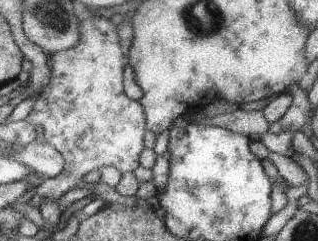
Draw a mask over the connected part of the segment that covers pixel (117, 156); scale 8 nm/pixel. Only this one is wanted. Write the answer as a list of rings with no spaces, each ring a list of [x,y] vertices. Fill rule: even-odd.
[[[89,17],[81,22],[80,43],[69,50],[53,54],[53,76],[48,87],[37,95],[38,101],[29,118],[35,126],[41,125],[45,130],[45,138],[54,147],[65,153],[68,159],[68,169],[57,178],[49,178],[37,188],[37,193],[29,202],[38,209],[42,209],[45,200],[61,200],[69,190],[73,190],[80,180],[94,169],[113,167],[122,175],[132,173],[140,166],[141,153],[146,149],[145,134],[148,131],[146,111],[140,101],[132,101],[125,95],[123,87],[123,57],[121,45],[115,25],[110,19]]]

